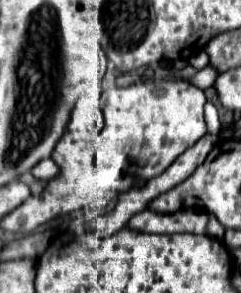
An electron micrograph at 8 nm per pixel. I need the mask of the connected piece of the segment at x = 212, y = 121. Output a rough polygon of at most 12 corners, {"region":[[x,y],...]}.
{"region":[[205,105],[205,123],[211,135],[219,135],[221,123],[217,109]]}

